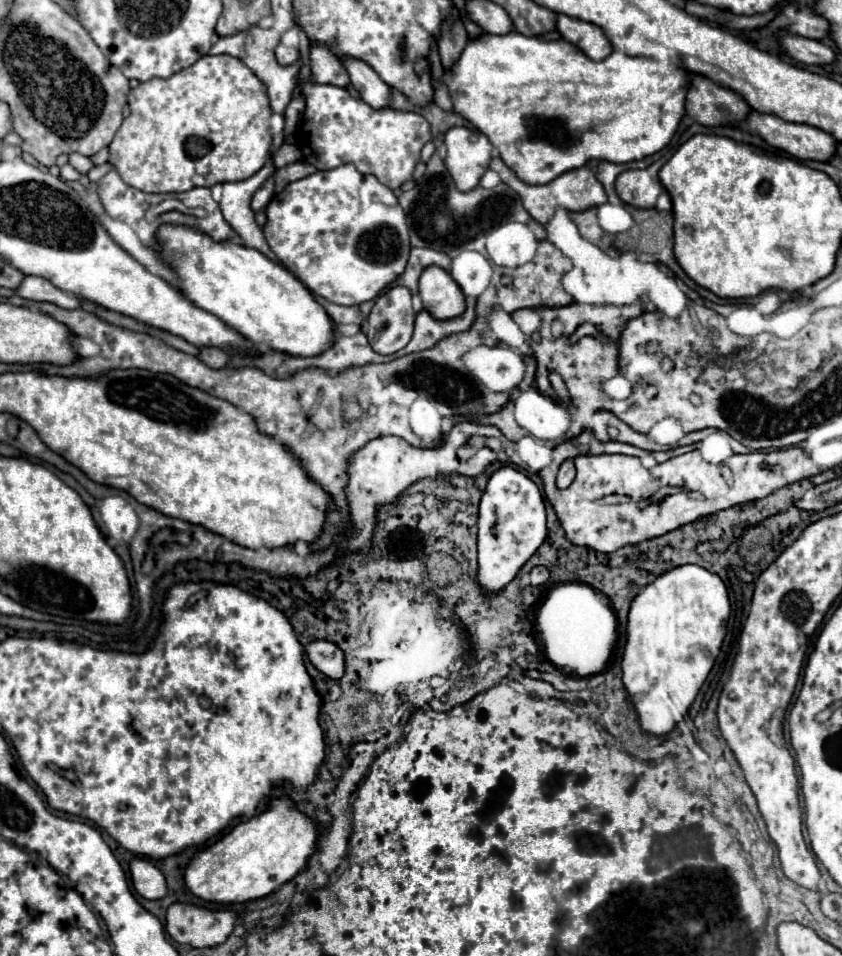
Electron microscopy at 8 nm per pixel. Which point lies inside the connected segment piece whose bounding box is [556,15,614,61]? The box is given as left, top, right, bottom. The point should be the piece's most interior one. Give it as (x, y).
(590, 38)

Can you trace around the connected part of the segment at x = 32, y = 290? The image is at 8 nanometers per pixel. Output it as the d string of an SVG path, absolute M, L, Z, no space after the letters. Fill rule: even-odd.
M28 275L22 281L22 285L16 289L16 293L20 297L24 297L24 299L30 299L30 301L48 301L48 303L56 303L58 307L64 307L64 309L72 309L72 307L80 307L82 305L80 297L58 289L56 285L52 285L44 277L30 277Z

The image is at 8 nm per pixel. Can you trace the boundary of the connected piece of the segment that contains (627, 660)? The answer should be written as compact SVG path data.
M680 565L636 595L628 613L622 681L644 731L664 735L684 719L720 652L730 617L722 579L698 565Z

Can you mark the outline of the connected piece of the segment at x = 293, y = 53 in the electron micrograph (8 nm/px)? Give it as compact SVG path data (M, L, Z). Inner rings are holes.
M278 45L276 47L276 59L280 65L292 65L292 61L298 61L298 49Z

